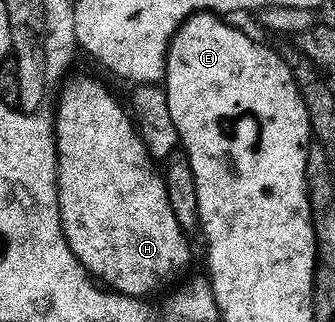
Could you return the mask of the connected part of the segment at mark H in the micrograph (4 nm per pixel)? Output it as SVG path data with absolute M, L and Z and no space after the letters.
M92 77L70 81L59 90L60 102L54 116L56 190L66 243L97 282L127 297L147 298L147 293L156 293L163 285L171 286L175 277L185 276L184 268L192 261L189 234L174 217L163 176L152 166L153 158L148 156L129 110L124 110L119 99Z

